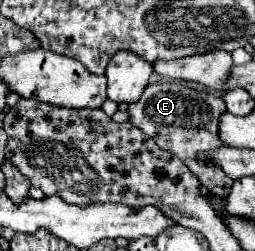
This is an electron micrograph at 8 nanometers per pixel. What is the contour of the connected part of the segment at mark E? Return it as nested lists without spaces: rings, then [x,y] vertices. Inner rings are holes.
[[[165,82],[165,84],[149,84],[143,92],[143,96],[129,104],[129,122],[137,126],[141,132],[145,132],[149,138],[157,142],[161,150],[167,150],[181,158],[185,166],[201,180],[201,184],[215,196],[225,198],[231,190],[231,178],[215,166],[197,162],[197,152],[201,150],[215,150],[221,146],[219,140],[219,116],[225,112],[225,104],[219,96],[209,94],[209,90],[203,90],[205,86],[195,82]]]

